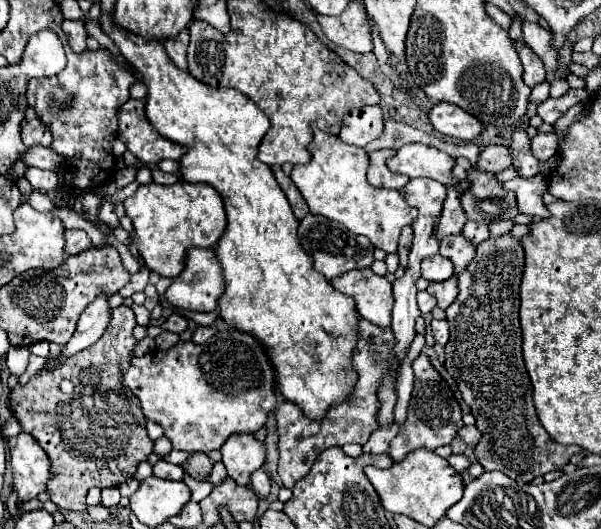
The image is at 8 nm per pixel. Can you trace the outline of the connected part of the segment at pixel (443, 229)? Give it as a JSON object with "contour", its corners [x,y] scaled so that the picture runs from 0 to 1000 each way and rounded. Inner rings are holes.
{"contour":[[[767,344],[760,348],[757,355],[750,355],[744,363],[744,378],[737,386],[737,401],[734,401],[734,416],[727,423],[727,450],[730,457],[740,450],[740,446],[754,446],[754,442],[767,442],[767,431],[770,423],[777,420],[770,397],[767,397],[767,386],[764,386],[764,371],[767,363],[780,352],[780,344]]]}

